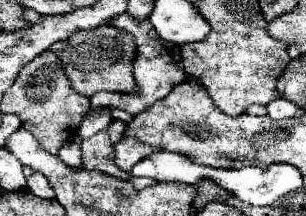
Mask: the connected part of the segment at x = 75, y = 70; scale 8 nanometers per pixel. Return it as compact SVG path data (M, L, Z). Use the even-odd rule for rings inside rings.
M111 25L81 29L73 33L67 39L67 47L59 51L59 61L65 69L71 87L85 97L91 97L97 91L119 91L119 93L135 91L133 59L135 59L135 43L131 35Z

